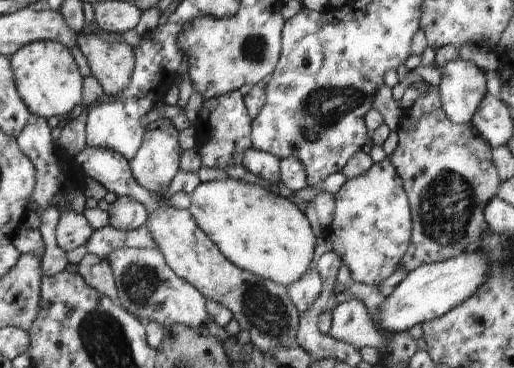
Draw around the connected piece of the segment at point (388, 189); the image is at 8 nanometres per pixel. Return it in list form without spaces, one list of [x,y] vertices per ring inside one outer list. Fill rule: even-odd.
[[[386,157],[365,174],[347,179],[334,197],[334,217],[326,233],[337,259],[347,265],[351,282],[381,286],[398,268],[412,235],[412,214],[399,174]]]

